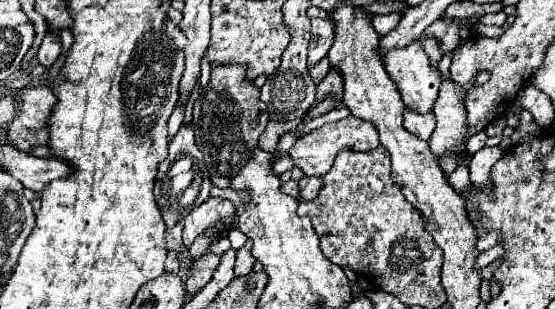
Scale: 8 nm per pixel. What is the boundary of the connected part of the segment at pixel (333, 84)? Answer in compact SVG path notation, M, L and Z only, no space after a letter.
M331 69L329 75L317 85L317 101L321 101L323 97L327 97L331 93L337 97L337 101L341 101L341 97L343 97L343 79L335 69Z

